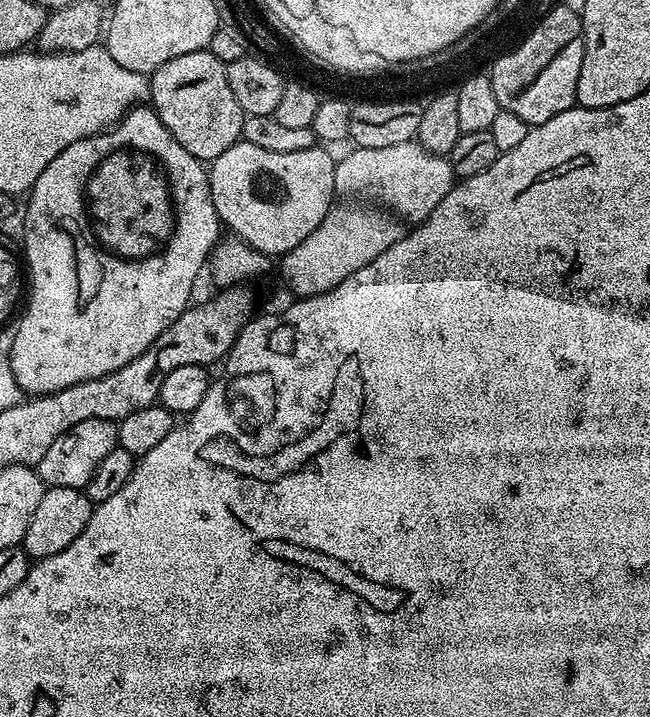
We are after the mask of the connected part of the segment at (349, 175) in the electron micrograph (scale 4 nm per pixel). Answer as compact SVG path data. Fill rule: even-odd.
M420 142L381 148L352 146L349 149L344 157L336 160L337 193L349 192L352 195L349 197L352 198L369 196L374 200L372 202L379 202L401 221L409 220L409 225L415 226L425 220L434 206L438 206L438 202L442 202L442 198L446 198L446 194L452 189L454 177L451 163L445 157L443 160L442 157L427 152Z

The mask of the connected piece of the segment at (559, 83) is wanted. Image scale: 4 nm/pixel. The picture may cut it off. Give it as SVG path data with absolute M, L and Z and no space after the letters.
M560 2L543 15L532 33L513 52L498 57L490 69L494 98L498 98L500 109L518 114L518 118L530 126L550 122L554 114L574 107L584 53L584 22L577 9L575 12Z

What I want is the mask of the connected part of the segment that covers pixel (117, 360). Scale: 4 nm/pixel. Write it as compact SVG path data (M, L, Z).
M133 106L115 126L66 146L62 154L58 154L58 158L54 158L54 162L50 162L42 170L28 198L28 213L24 216L24 256L28 259L28 272L32 275L32 297L29 298L28 309L16 328L16 337L12 340L12 348L10 347L10 359L21 393L35 398L66 390L66 386L102 378L126 366L126 362L134 362L138 354L146 351L154 338L158 338L158 334L162 334L162 330L170 327L183 314L184 309L189 307L193 299L192 287L196 284L196 275L203 268L205 271L212 250L221 239L222 225L220 215L214 210L205 165L174 139L174 134L170 134L170 130L162 126L158 114L150 106Z

